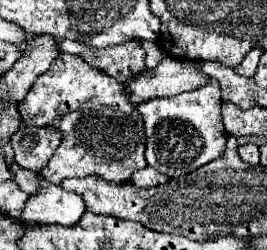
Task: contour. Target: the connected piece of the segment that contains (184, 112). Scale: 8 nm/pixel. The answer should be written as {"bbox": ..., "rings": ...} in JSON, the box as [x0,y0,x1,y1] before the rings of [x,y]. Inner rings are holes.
{"bbox":[137,78,227,178],"rings":[[[209,78],[205,86],[183,92],[171,98],[153,98],[137,106],[145,126],[145,158],[147,164],[157,168],[169,178],[185,176],[209,162],[223,156],[227,134],[221,122],[221,86]]]}

